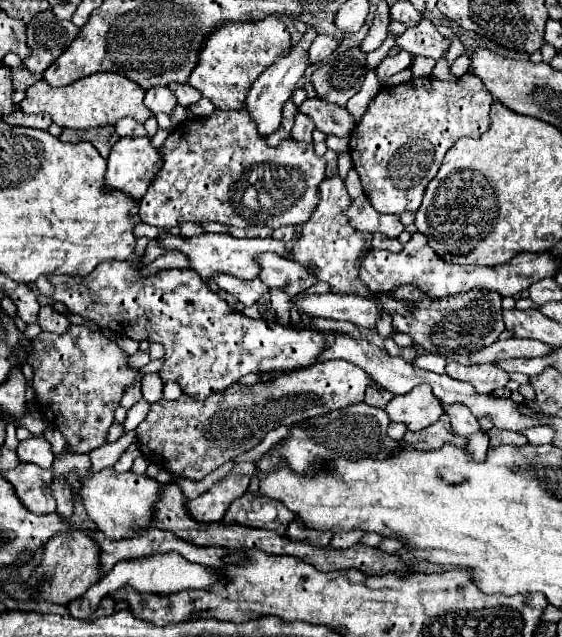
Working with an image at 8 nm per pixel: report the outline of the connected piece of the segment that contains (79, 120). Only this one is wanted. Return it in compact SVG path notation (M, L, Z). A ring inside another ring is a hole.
M95 73L85 79L79 79L63 89L49 87L43 79L27 89L27 97L19 103L19 109L25 113L47 113L53 123L67 129L95 129L103 125L115 125L123 117L131 117L139 123L145 123L153 113L143 103L145 91L131 79L119 73Z

